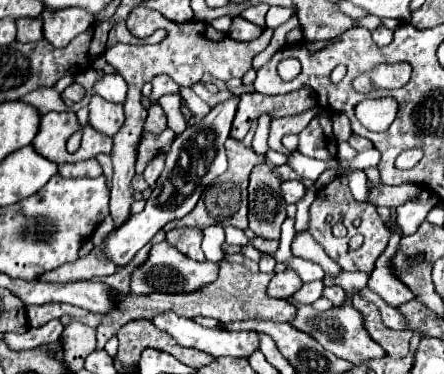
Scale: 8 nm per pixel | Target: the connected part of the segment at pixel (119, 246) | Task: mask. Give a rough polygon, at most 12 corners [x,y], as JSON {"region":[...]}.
{"region":[[239,97],[175,137],[145,209],[103,239],[127,265],[227,169]]}

